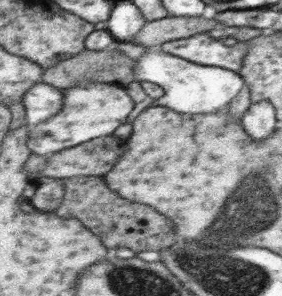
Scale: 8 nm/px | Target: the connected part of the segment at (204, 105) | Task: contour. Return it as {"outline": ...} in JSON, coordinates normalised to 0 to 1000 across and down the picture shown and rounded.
{"outline":[[[518,172],[472,203],[472,247],[482,274],[521,274],[574,297],[582,321],[546,334],[528,355],[624,368],[624,382],[759,382],[780,361],[805,361],[872,291],[858,253],[830,240],[745,220],[699,220],[691,209],[574,172]]]}

